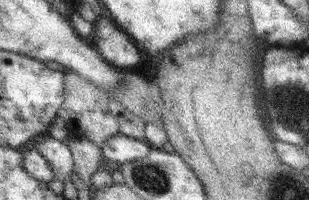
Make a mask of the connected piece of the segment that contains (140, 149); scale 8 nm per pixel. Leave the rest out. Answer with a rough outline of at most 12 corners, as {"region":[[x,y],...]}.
{"region":[[120,133],[103,150],[107,163],[147,158],[154,147]]}

